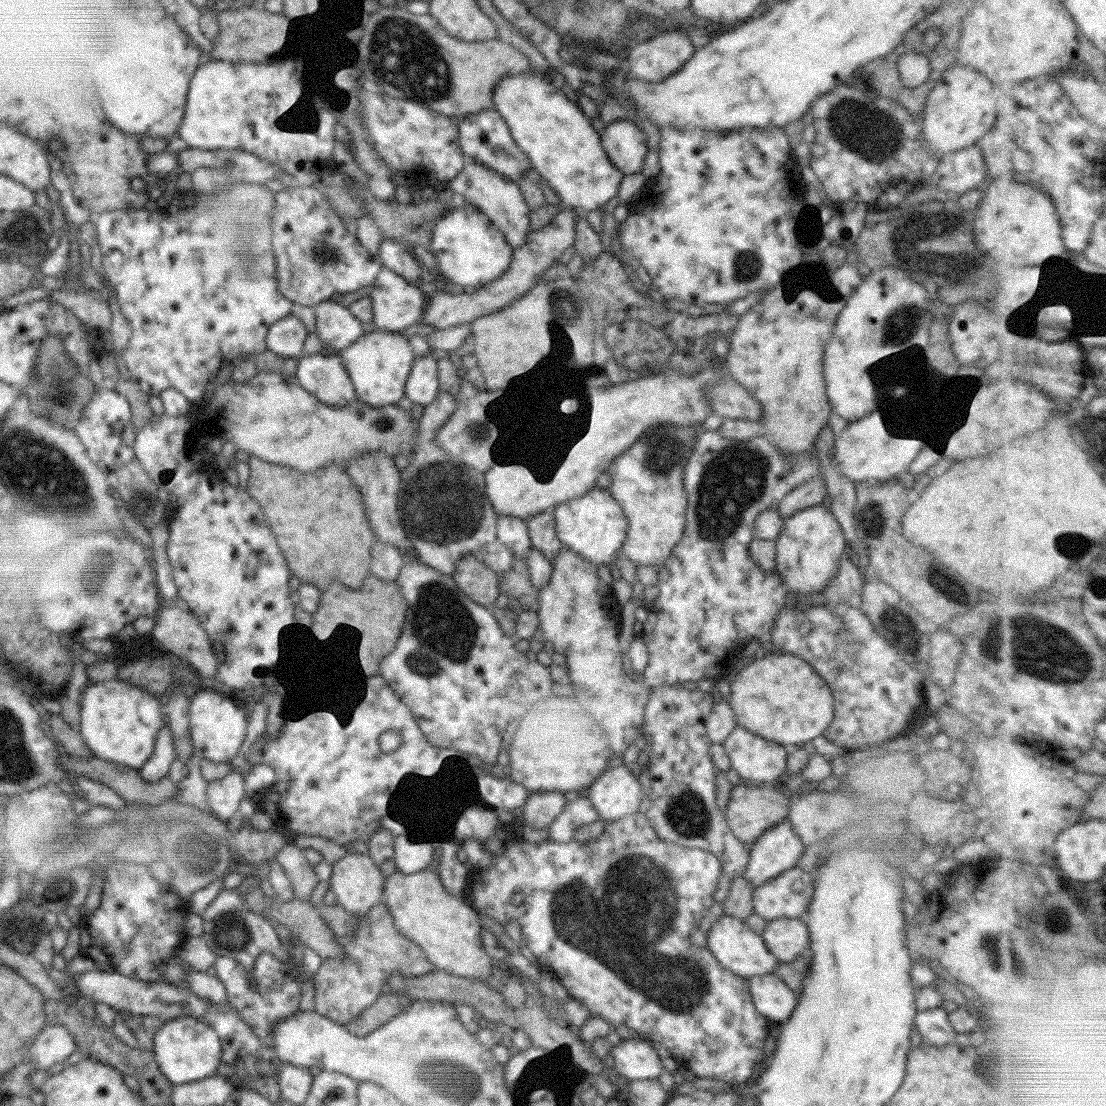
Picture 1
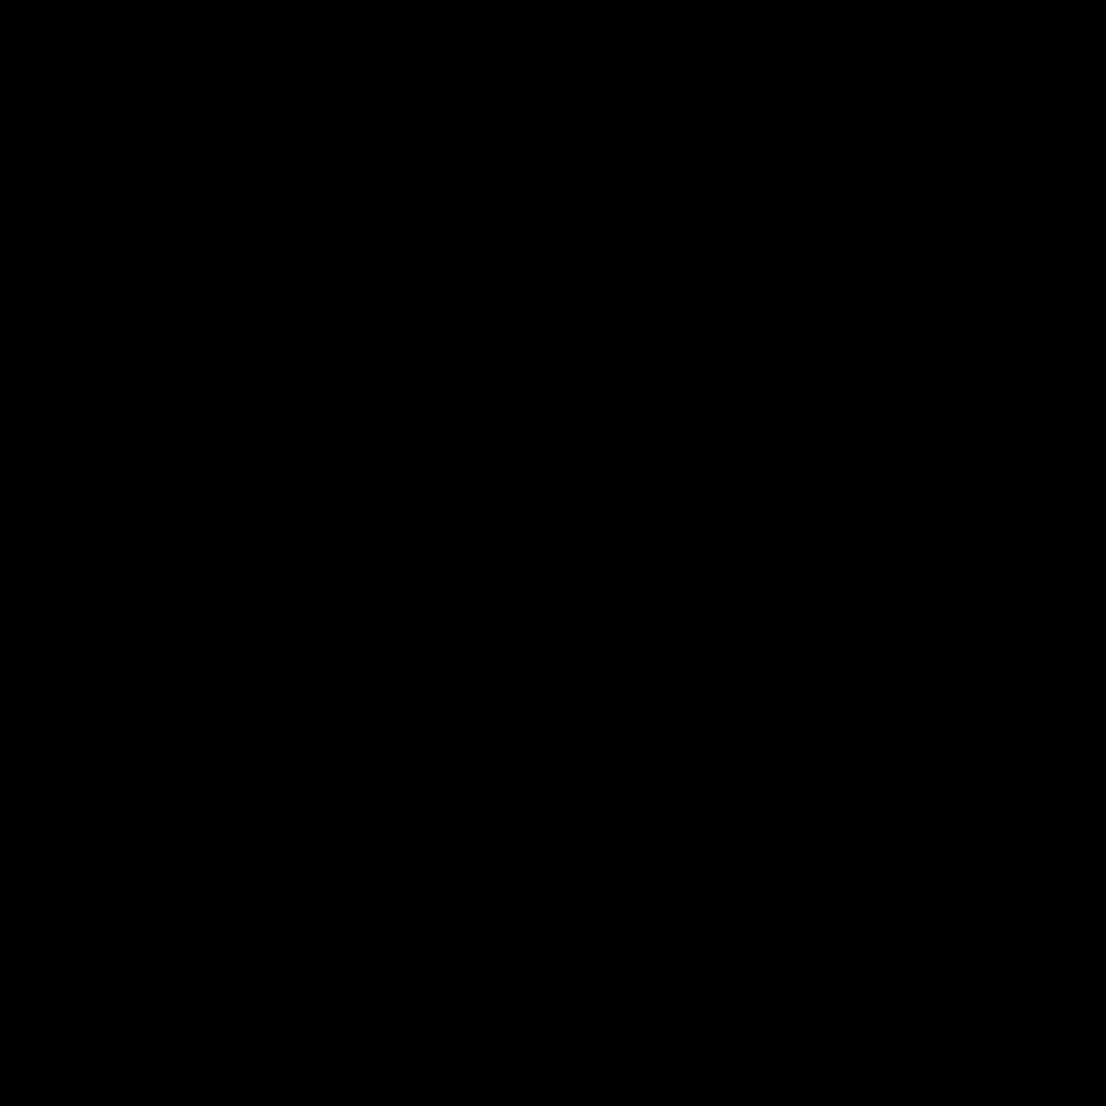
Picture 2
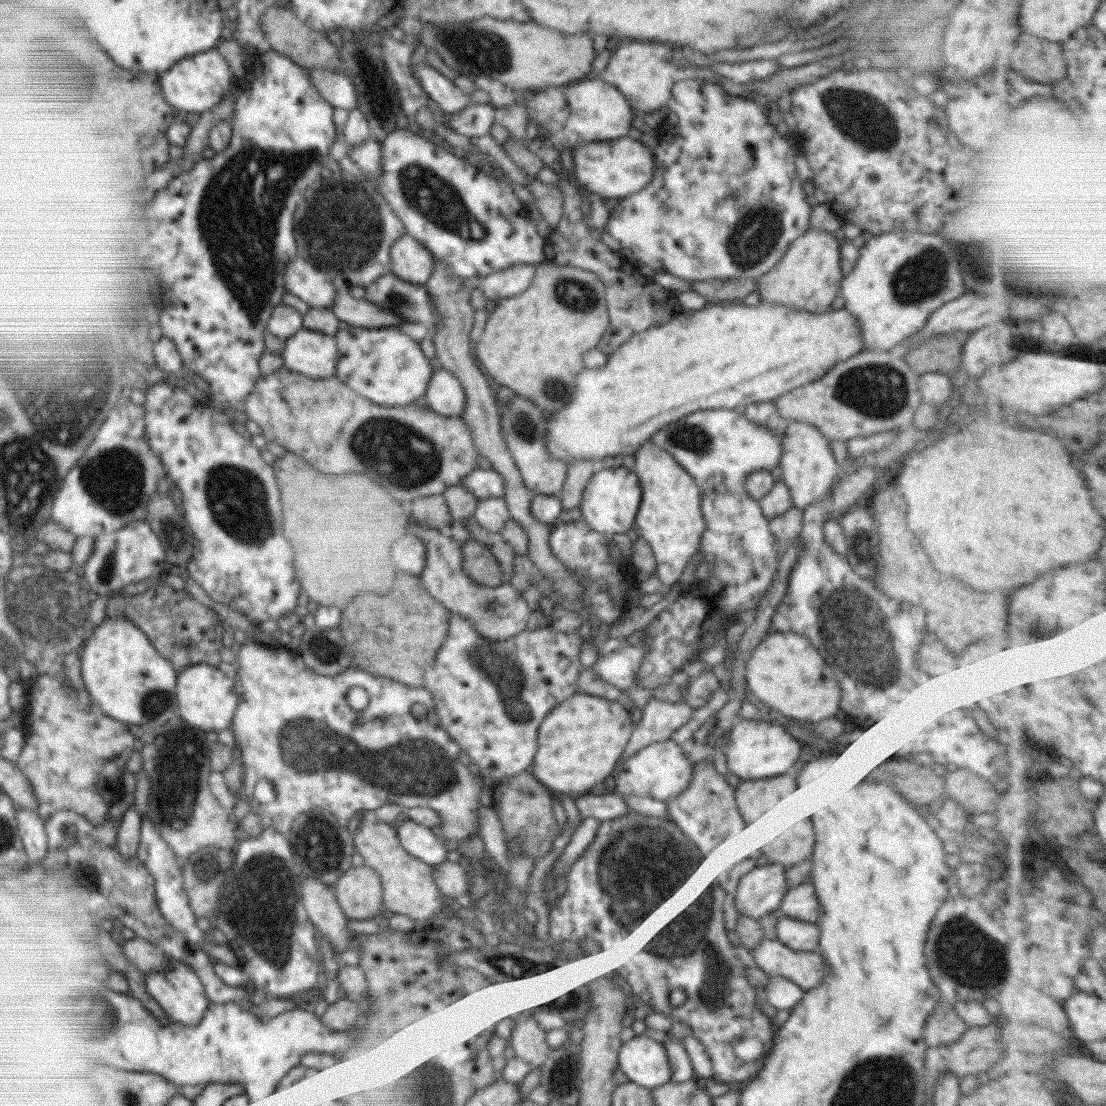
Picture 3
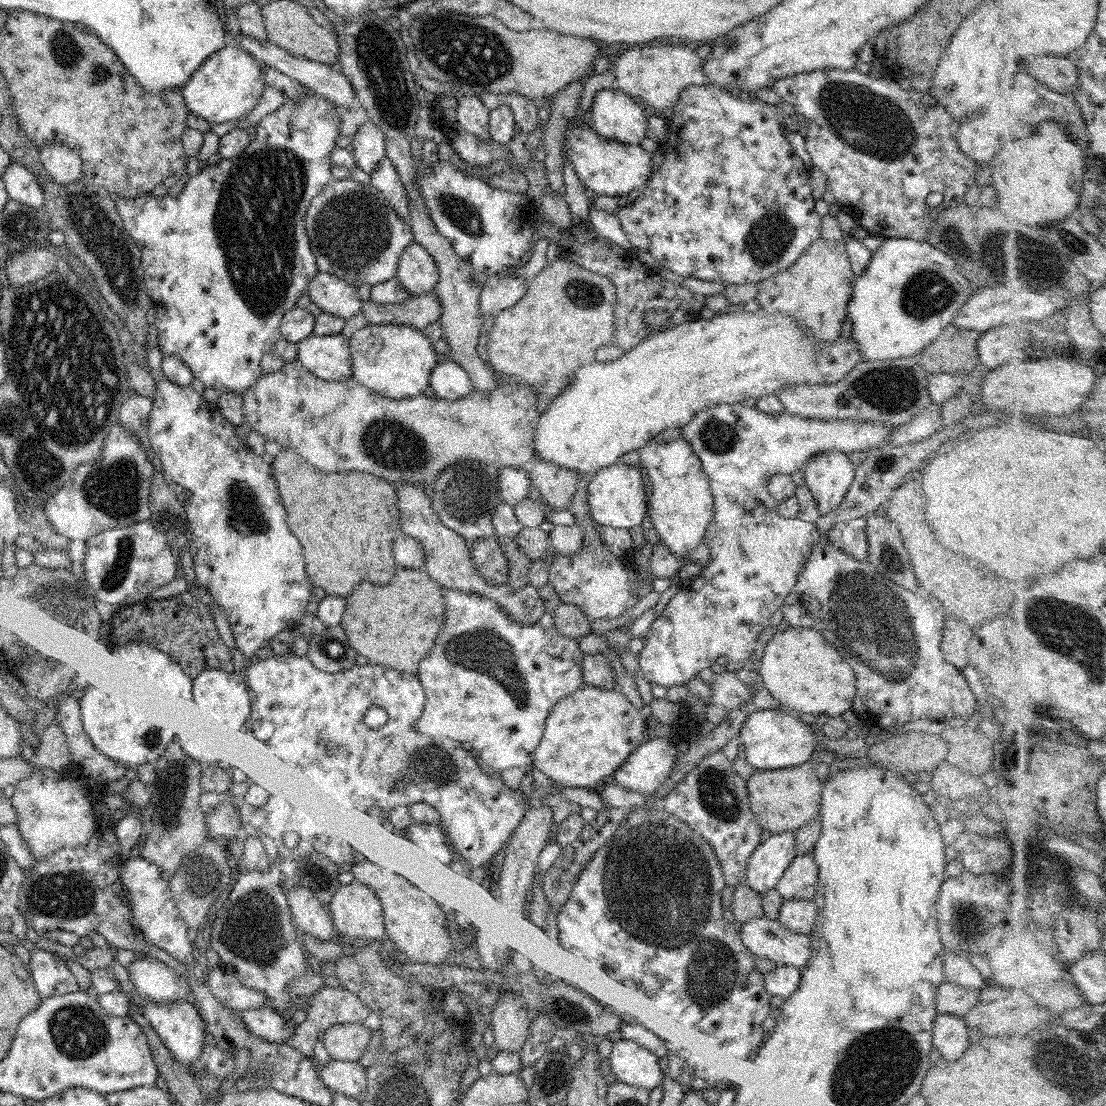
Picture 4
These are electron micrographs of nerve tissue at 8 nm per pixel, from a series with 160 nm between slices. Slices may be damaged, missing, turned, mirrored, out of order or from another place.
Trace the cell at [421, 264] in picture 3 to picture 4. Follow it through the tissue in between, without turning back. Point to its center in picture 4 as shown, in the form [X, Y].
[418, 271]

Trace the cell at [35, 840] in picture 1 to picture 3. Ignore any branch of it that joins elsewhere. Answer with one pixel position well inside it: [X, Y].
[74, 755]

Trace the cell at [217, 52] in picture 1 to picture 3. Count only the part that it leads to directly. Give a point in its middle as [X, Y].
[286, 35]

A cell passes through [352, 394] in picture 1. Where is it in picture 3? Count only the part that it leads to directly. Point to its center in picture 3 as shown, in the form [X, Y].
[314, 354]

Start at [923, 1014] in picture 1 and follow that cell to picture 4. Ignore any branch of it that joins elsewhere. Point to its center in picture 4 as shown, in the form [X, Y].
[950, 1034]

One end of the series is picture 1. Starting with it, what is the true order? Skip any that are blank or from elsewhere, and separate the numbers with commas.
1, 4, 3

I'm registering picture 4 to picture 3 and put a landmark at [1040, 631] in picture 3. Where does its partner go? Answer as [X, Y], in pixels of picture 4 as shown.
[1065, 622]

